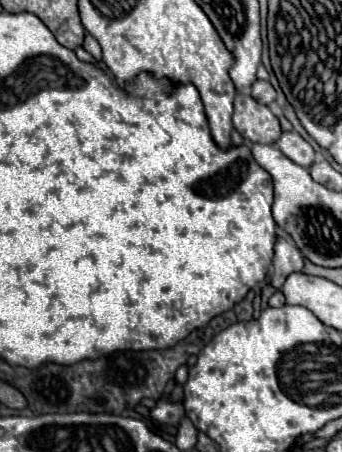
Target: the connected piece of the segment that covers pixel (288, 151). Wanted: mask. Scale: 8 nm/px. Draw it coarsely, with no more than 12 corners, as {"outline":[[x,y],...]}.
{"outline":[[295,131],[283,133],[275,145],[301,167],[311,167],[313,147]]}

